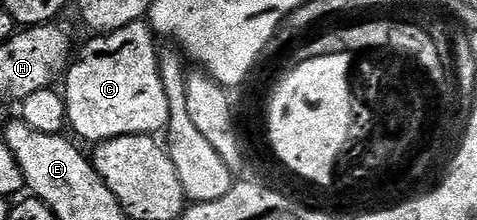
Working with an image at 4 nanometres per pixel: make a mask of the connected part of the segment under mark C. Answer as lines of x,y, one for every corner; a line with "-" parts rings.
139,19
122,29
102,32
91,39
94,40
87,41
82,52
80,49
76,53
75,62
70,63
63,77
66,118
68,127
71,130
73,127
72,135
100,142
120,136
153,136
157,132
164,133
169,120
168,104
163,78
160,77
159,40
152,27
144,19

